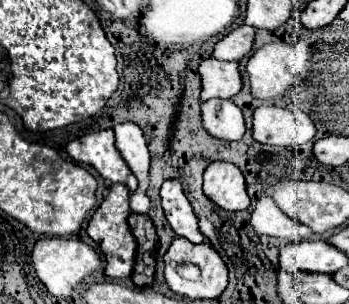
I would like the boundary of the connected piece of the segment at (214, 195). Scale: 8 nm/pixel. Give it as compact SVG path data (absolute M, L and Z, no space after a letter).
M212 162L204 170L204 194L220 208L238 212L250 206L246 194L246 182L240 172L230 162Z

